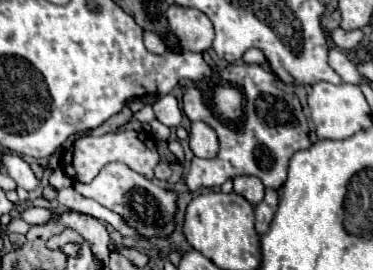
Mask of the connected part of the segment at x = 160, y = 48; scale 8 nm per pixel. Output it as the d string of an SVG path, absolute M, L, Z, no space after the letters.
M143 32L143 40L145 40L145 46L147 50L151 50L153 54L163 54L167 52L167 44L165 40L159 36L159 34L153 34L153 32Z

